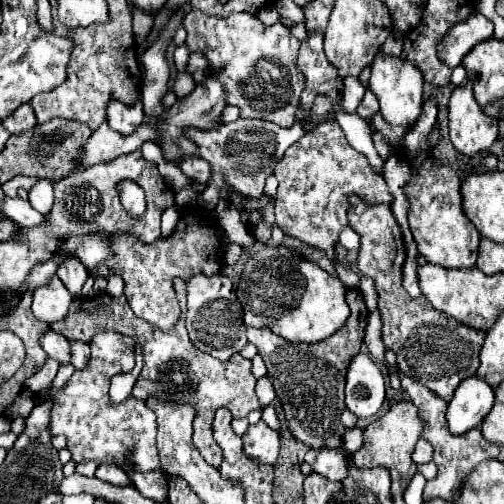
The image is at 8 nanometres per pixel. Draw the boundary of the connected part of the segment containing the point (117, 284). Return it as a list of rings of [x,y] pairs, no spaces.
[[[111,275],[111,277],[107,279],[107,295],[113,295],[113,297],[123,295],[123,279],[121,279],[121,277]]]

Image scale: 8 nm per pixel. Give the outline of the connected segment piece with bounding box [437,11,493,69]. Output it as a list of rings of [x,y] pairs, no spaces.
[[[473,11],[473,15],[465,21],[455,23],[447,33],[445,39],[441,39],[437,47],[437,57],[449,67],[455,69],[463,55],[473,49],[473,45],[481,43],[481,39],[491,39],[493,37],[493,23],[481,15],[479,11]]]

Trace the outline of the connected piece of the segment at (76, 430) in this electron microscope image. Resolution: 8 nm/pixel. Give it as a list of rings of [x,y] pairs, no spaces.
[[[105,331],[97,333],[91,341],[91,359],[89,365],[81,371],[75,371],[65,383],[61,391],[49,395],[49,387],[35,395],[37,403],[51,399],[51,421],[49,431],[51,435],[65,435],[67,449],[71,451],[71,459],[75,463],[81,461],[95,461],[101,463],[115,463],[125,467],[127,463],[133,471],[161,471],[159,455],[156,447],[157,419],[153,411],[133,395],[129,395],[119,405],[113,405],[109,399],[109,381],[117,373],[129,373],[135,367],[135,353],[133,353],[133,339]]]

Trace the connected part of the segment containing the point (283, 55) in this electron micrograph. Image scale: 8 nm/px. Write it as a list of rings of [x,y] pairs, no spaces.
[[[191,9],[185,13],[183,27],[187,29],[189,53],[199,51],[205,55],[211,73],[217,73],[219,83],[225,87],[227,105],[239,107],[239,117],[265,119],[287,129],[295,123],[305,79],[297,67],[299,41],[281,23],[263,27],[253,13],[209,17]]]

